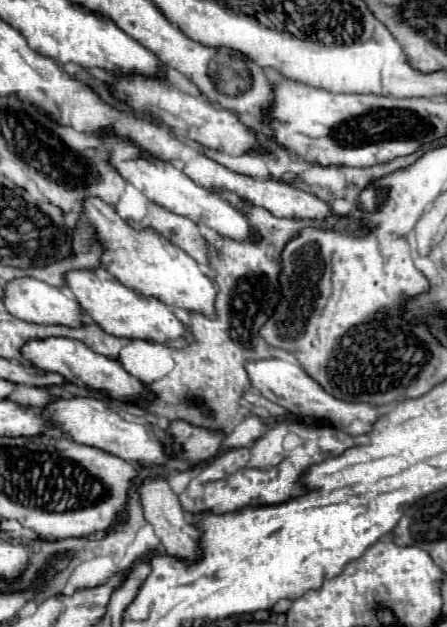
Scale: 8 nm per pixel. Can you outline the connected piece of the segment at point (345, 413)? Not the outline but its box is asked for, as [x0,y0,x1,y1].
[247,358,379,436]

